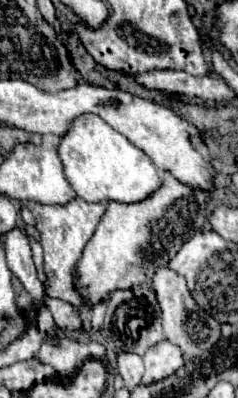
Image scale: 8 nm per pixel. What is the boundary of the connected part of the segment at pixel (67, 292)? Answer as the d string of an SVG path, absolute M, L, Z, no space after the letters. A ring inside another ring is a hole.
M74 197L72 201L64 203L64 205L42 205L38 201L28 201L28 207L36 219L36 229L40 231L40 245L44 249L44 273L46 273L46 297L54 297L54 299L62 299L68 301L70 305L82 309L82 307L90 307L86 305L86 297L82 293L76 291L76 263L82 257L82 251L86 247L86 243L90 241L90 237L96 231L98 221L102 219L104 211L106 211L106 203L86 203L78 197Z

